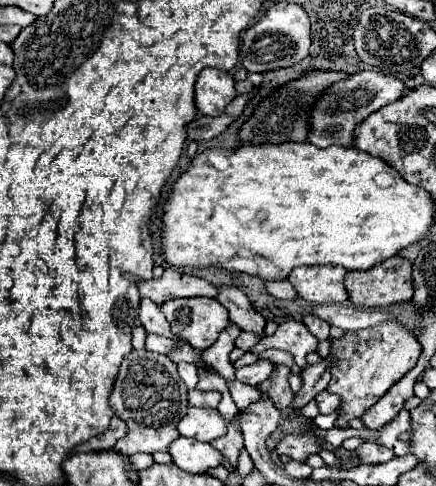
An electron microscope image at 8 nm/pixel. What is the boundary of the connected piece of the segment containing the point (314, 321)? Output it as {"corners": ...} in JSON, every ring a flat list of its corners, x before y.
{"corners":[[305,315,305,317,303,317,303,323,307,325,307,329,309,329,319,341,325,341,325,339,329,337,329,325,327,325,325,321,321,321,321,319,313,317,313,315]]}

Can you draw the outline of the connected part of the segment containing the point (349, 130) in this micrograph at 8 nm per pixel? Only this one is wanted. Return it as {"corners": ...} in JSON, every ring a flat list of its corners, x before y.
{"corners":[[359,71,359,73,351,75,347,81,333,83,327,89,327,95,323,95,313,109,309,141,317,147,331,147,331,145,353,147,355,127,361,121,365,121,371,113,401,99,405,95,405,91,407,89,401,79,397,79,393,75,383,75,379,71]]}

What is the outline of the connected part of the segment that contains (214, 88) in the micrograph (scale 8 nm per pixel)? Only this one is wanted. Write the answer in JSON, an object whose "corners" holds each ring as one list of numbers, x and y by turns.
{"corners":[[203,69,195,83,195,105,205,115,219,115,235,97,235,81,227,71]]}

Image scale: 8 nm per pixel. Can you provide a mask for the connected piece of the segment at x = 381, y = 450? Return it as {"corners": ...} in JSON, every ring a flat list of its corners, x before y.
{"corners":[[365,441,357,451,349,451,349,453,345,453,345,455,341,455,341,449,337,449,335,455,341,459,341,467,345,467,347,459,349,459,351,455,357,455,357,457,361,459,359,463,367,463,367,465,371,465,371,463,385,463,385,461,393,459,395,453,393,453,391,449,387,449,387,447,381,447,381,445,377,445,377,443]]}

